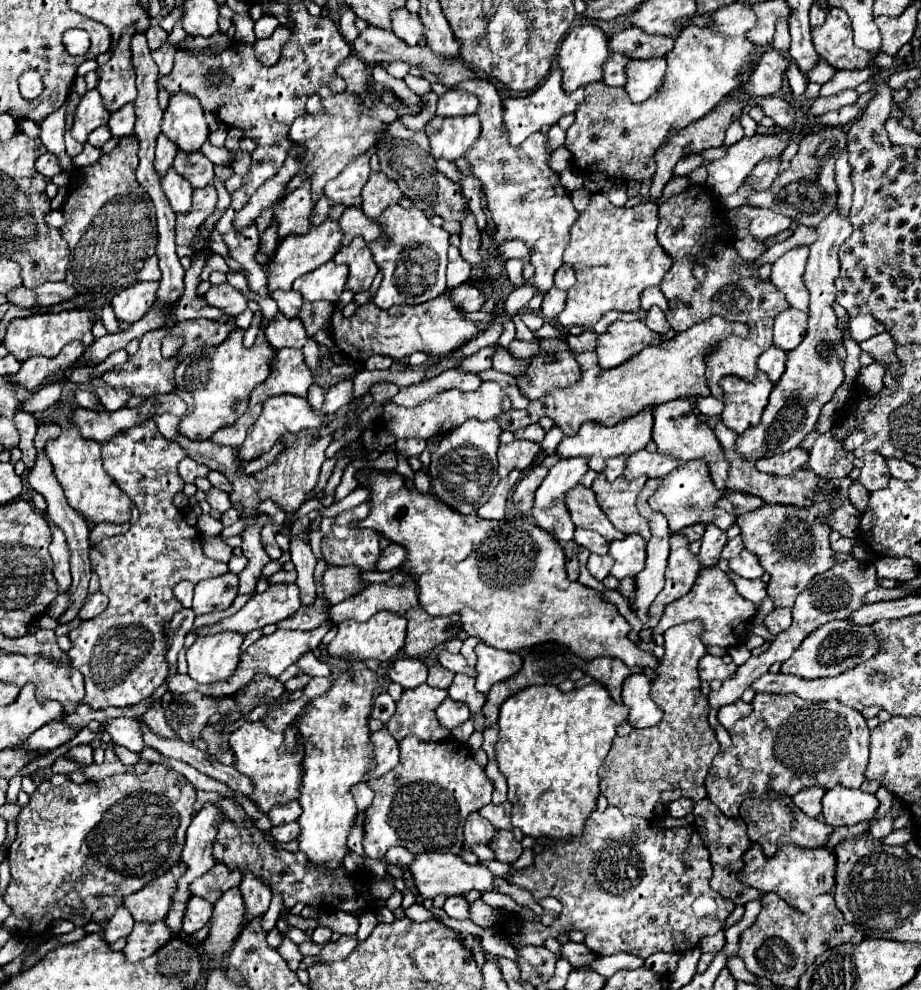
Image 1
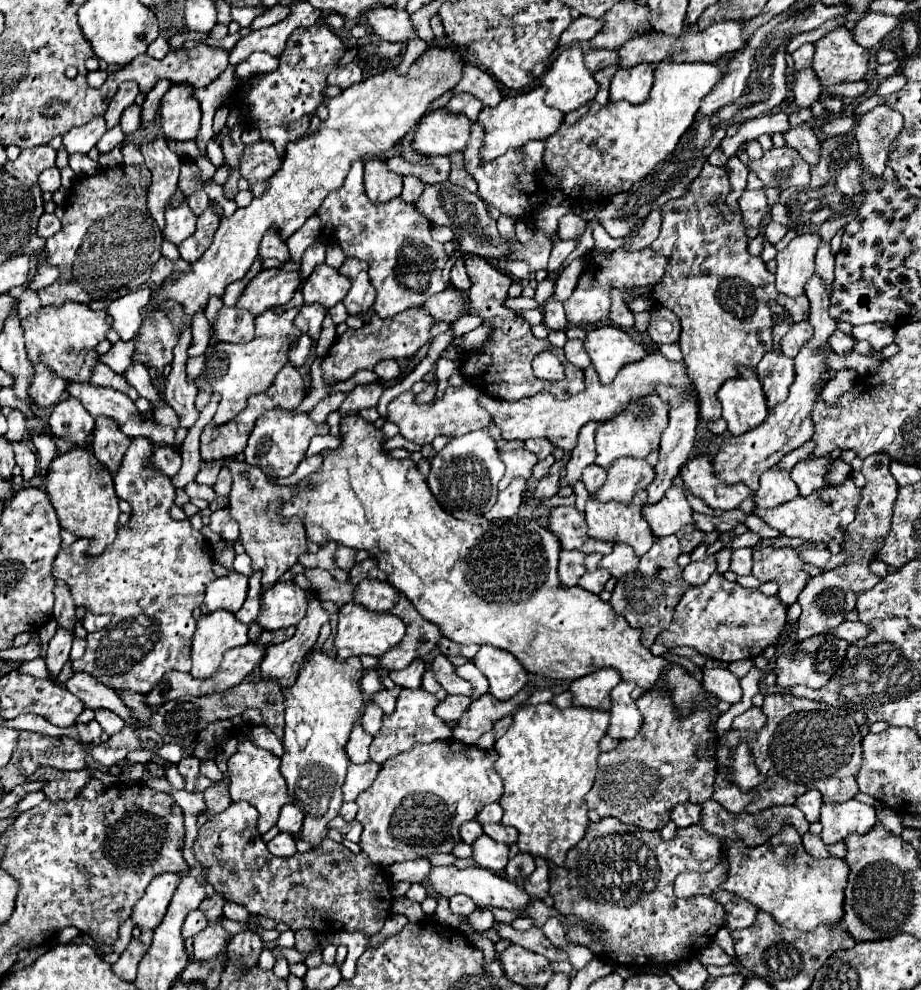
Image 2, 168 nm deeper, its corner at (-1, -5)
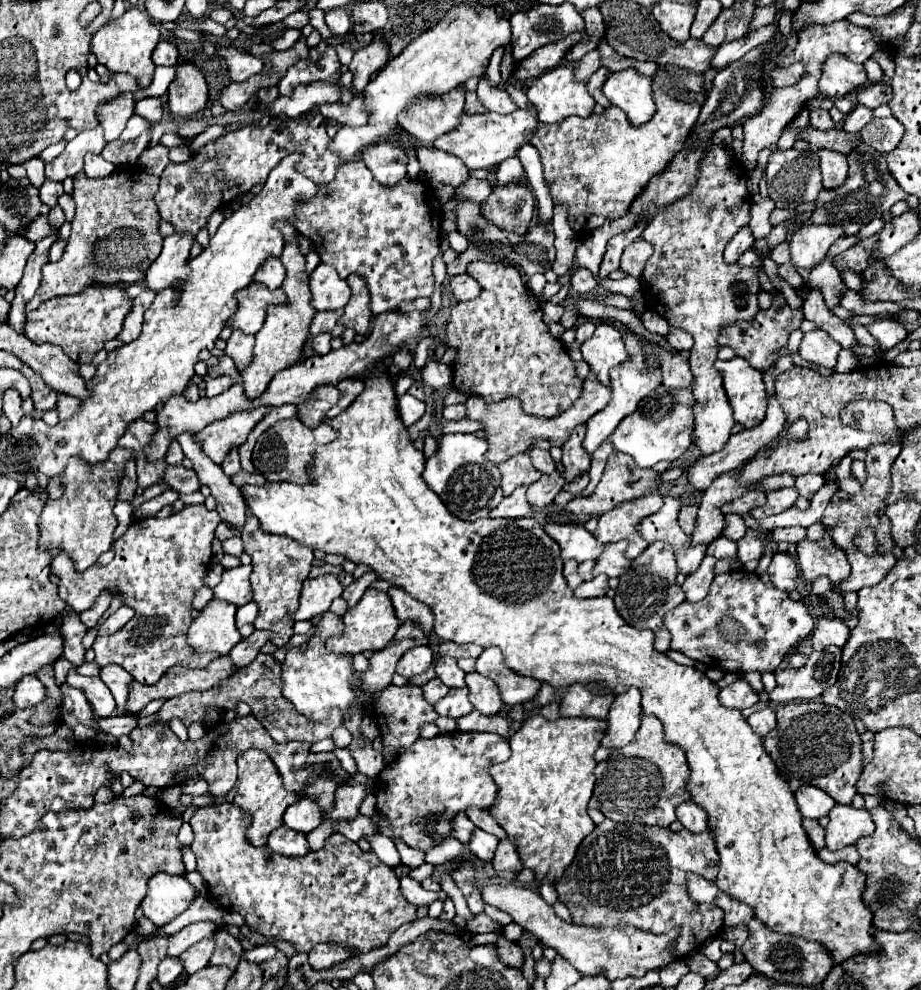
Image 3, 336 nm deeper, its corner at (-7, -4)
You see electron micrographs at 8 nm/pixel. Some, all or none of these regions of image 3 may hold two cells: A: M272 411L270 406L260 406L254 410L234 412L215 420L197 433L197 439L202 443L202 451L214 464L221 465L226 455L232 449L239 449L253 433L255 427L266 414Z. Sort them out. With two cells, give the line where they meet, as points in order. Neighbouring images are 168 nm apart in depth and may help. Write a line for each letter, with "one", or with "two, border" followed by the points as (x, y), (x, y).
A: one

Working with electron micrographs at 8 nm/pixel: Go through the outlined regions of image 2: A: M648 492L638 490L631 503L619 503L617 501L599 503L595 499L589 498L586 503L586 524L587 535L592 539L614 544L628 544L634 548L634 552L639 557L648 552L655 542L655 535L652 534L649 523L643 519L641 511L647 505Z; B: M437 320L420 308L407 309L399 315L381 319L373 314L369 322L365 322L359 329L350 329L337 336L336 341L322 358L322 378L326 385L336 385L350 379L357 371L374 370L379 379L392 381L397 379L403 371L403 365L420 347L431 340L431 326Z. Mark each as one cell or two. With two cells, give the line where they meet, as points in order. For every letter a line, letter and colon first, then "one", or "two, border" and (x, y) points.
A: one
B: two, border (402, 365), (392, 358), (383, 358), (373, 369)

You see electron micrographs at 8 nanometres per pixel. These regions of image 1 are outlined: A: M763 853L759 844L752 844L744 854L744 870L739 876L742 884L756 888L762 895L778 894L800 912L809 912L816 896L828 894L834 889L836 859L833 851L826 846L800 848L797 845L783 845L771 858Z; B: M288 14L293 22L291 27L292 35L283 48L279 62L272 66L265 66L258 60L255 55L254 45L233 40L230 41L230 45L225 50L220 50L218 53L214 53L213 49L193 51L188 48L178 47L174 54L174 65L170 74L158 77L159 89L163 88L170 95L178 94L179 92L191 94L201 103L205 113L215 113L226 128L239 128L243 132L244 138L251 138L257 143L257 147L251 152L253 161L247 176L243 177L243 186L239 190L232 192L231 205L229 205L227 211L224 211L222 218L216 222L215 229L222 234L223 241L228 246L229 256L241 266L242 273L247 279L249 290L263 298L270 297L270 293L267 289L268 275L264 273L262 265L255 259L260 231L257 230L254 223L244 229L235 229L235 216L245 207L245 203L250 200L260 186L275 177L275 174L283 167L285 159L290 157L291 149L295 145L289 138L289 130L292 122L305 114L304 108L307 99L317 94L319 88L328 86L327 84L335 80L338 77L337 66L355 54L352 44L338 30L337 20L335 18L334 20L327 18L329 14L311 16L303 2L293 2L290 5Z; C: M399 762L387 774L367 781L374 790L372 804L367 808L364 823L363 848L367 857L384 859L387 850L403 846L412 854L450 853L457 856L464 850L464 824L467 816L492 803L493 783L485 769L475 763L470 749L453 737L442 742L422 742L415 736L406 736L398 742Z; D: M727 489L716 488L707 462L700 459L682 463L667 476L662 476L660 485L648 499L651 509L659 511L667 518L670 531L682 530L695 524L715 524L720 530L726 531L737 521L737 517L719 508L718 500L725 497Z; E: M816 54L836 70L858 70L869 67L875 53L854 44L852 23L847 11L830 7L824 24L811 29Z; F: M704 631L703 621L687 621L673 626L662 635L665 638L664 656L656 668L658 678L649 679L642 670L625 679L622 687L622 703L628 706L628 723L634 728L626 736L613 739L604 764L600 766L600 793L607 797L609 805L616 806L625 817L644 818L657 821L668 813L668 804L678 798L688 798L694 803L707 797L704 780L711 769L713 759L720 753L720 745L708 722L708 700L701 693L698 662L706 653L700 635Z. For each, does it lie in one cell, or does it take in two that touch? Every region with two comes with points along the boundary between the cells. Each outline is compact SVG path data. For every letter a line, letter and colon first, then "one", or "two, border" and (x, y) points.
A: one
B: one
C: one
D: one
E: one
F: two, border (651, 681), (649, 695), (663, 712), (662, 718), (654, 725), (634, 729)

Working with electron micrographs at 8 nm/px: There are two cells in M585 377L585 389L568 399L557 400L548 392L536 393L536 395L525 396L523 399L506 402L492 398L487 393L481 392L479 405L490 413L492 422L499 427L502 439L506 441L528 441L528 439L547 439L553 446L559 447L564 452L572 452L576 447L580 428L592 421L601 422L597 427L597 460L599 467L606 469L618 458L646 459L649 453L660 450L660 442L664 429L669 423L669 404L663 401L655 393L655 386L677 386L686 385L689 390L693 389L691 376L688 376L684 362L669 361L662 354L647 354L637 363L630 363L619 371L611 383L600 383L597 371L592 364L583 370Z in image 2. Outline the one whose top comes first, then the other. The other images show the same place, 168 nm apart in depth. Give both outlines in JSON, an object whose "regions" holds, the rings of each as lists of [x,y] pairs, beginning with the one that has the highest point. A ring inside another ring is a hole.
{"regions":[[[[647,354],[647,356],[637,363],[630,363],[619,371],[611,383],[600,383],[597,371],[592,364],[583,370],[585,377],[585,389],[576,395],[571,395],[568,399],[557,400],[548,392],[536,393],[536,395],[525,396],[523,399],[506,402],[492,398],[487,393],[481,392],[479,396],[479,405],[490,413],[492,422],[499,427],[502,439],[506,441],[528,441],[528,439],[547,439],[553,446],[559,447],[564,452],[572,452],[576,447],[577,437],[580,428],[592,421],[608,422],[609,419],[615,418],[629,405],[630,402],[646,397],[651,393],[655,393],[655,386],[677,386],[686,385],[689,390],[693,389],[691,376],[688,376],[687,368],[684,362],[669,361],[662,354]]],[[[656,393],[634,400],[615,418],[601,422],[597,427],[597,460],[599,467],[606,469],[618,458],[646,459],[649,453],[660,450],[664,429],[669,423],[669,404]]]]}

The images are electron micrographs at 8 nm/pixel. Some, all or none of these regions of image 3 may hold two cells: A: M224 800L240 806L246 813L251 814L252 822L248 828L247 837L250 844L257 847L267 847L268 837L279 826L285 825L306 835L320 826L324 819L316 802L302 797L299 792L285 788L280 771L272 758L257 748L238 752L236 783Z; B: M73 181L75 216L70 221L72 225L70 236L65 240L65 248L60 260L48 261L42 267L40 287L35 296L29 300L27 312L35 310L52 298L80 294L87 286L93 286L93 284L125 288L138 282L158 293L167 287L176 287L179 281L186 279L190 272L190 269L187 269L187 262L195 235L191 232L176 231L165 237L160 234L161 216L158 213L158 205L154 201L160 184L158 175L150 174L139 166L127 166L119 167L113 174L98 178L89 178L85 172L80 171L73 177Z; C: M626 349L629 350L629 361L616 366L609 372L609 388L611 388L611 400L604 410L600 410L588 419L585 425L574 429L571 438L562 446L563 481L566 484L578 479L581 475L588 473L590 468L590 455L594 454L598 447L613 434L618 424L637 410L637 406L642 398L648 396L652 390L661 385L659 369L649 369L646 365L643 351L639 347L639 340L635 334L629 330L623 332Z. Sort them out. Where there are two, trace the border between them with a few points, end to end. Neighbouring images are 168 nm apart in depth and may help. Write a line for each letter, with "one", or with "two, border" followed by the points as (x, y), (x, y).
A: two, border (301, 797), (294, 801), (282, 814), (283, 824)
B: two, border (163, 237), (161, 250), (145, 271), (144, 282), (146, 285)
C: two, border (585, 424), (582, 448), (589, 455)

